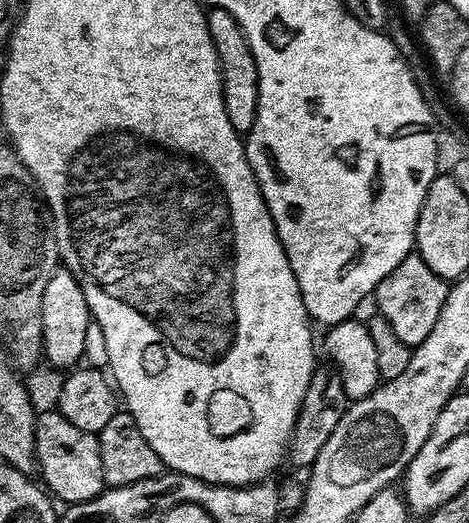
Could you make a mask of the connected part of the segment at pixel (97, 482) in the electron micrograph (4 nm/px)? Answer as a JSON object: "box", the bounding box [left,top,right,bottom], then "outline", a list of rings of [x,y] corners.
{"box":[35,411,105,503],"outline":[[[58,411],[40,412],[36,416],[35,460],[38,476],[43,476],[42,484],[56,498],[59,496],[63,503],[88,501],[102,493],[105,488],[101,475],[101,447],[98,436],[89,431],[81,431],[81,427],[73,427],[73,423],[69,423],[69,419],[65,419],[65,415]]]}

